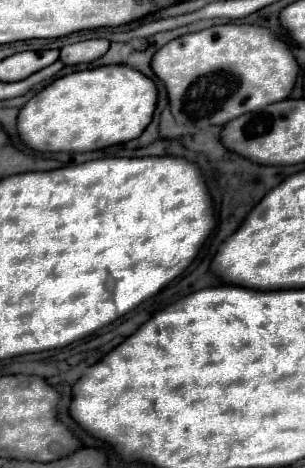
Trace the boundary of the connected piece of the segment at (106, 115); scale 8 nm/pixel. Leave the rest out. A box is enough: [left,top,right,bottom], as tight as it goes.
[18,65,156,153]

